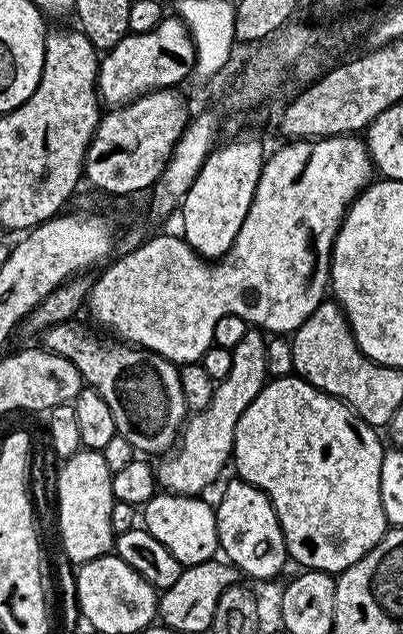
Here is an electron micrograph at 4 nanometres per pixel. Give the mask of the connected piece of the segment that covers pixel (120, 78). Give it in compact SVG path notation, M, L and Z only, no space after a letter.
M166 16L150 31L127 34L101 57L97 92L105 105L121 107L157 88L177 87L193 75L195 64L195 45L186 25L179 17Z

